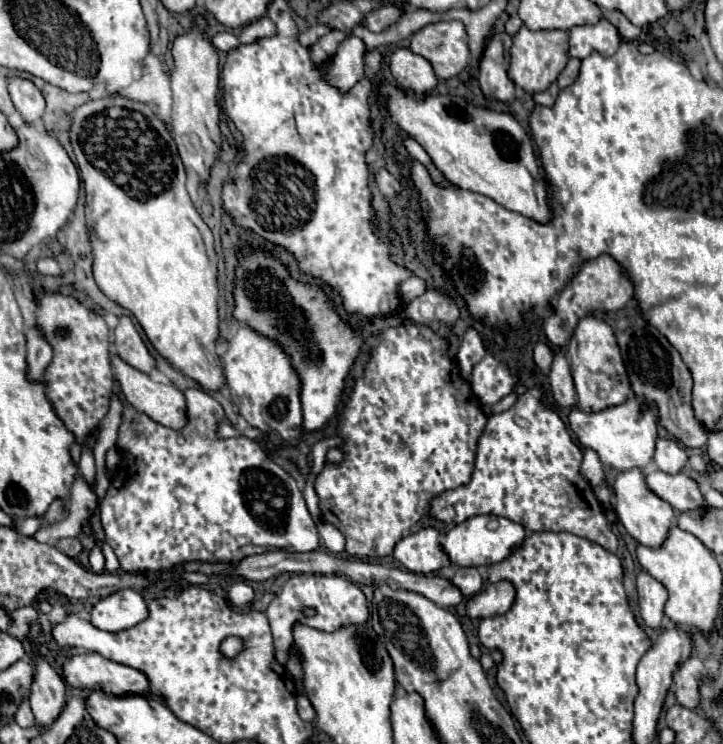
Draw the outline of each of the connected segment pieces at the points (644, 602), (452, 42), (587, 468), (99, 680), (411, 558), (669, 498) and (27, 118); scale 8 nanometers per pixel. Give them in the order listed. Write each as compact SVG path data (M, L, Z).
M648 572L638 574L638 602L640 602L640 616L646 626L658 630L664 618L664 606L668 600L666 588L654 580Z
M458 20L432 22L410 38L410 50L424 56L438 78L460 74L470 60L468 34Z
M584 450L584 460L582 460L582 466L580 466L580 472L590 482L590 486L598 486L606 480L604 468L600 464L598 454L594 454L594 450Z
M94 652L78 654L64 662L64 678L76 688L102 690L114 696L146 696L150 692L150 680L144 672Z
M432 526L410 536L402 536L394 546L394 558L416 574L430 574L442 566L450 566L446 554L440 548L438 530Z
M656 470L646 474L646 484L656 496L666 500L678 512L704 506L700 488L688 474L666 474Z
M22 78L8 80L8 92L26 124L36 124L42 118L44 98L30 80L22 80Z

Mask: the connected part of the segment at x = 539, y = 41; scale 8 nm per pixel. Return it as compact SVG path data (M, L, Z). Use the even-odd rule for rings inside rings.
M522 26L514 36L514 44L510 48L510 80L520 86L524 92L542 92L546 86L556 82L558 74L568 62L568 32L564 30L538 30L532 32L530 28Z

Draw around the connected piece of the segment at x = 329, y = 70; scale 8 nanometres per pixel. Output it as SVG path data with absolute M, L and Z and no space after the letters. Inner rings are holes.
M348 36L338 46L336 56L326 66L326 74L322 78L342 94L350 92L350 88L364 76L364 54L364 40L358 36Z

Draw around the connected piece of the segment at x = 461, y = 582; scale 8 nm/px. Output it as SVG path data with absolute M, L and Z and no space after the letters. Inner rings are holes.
M470 566L470 568L456 568L456 574L454 574L452 582L462 590L464 596L474 596L484 586L484 578L482 578L480 570L474 568L474 566Z

